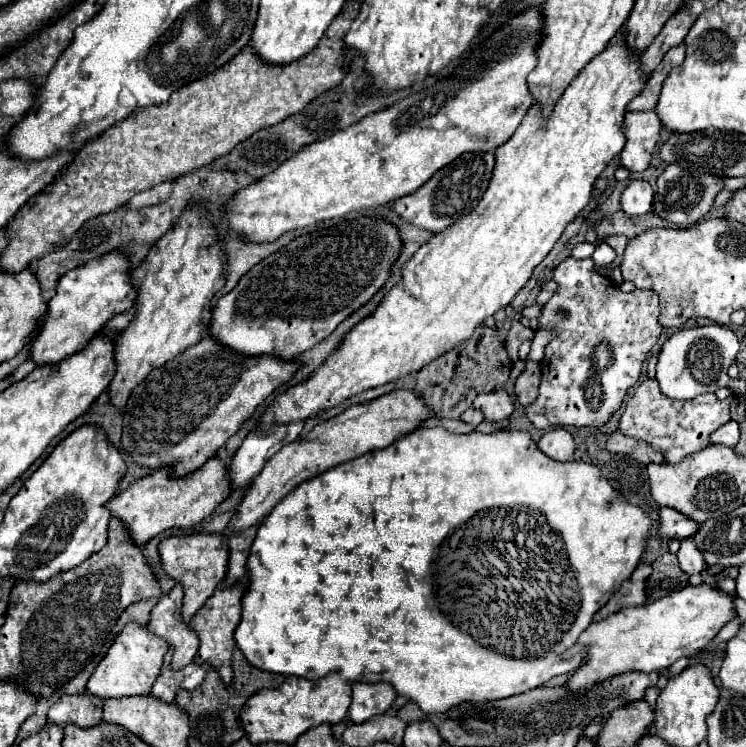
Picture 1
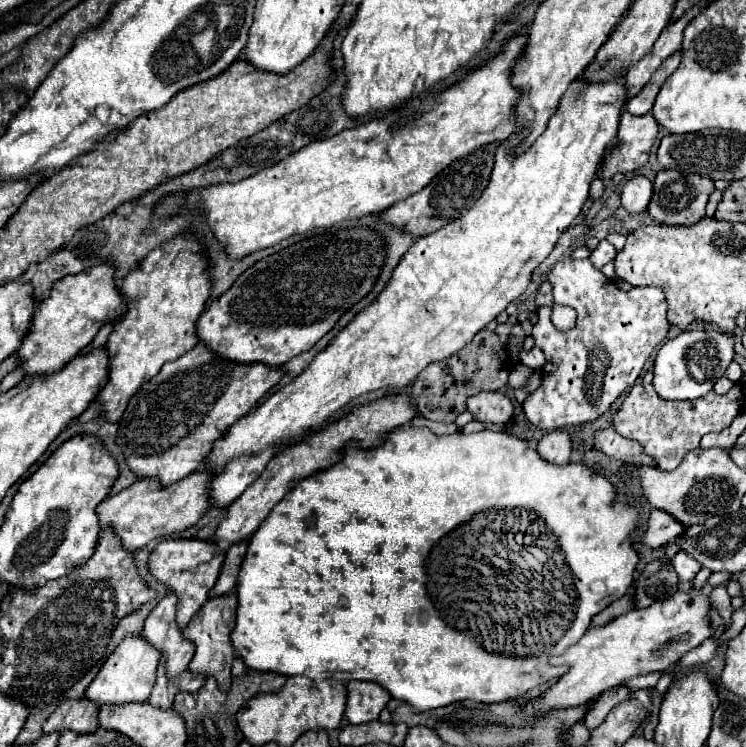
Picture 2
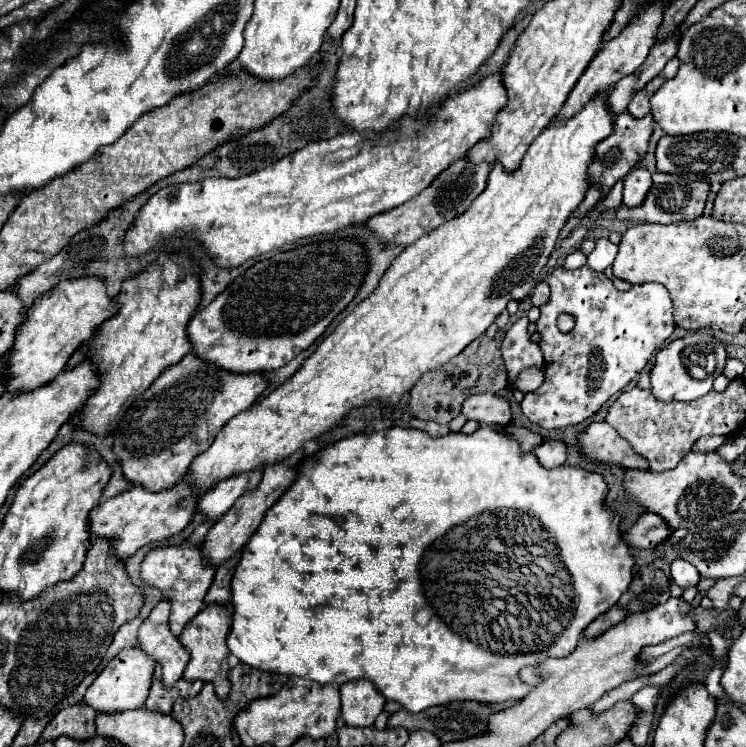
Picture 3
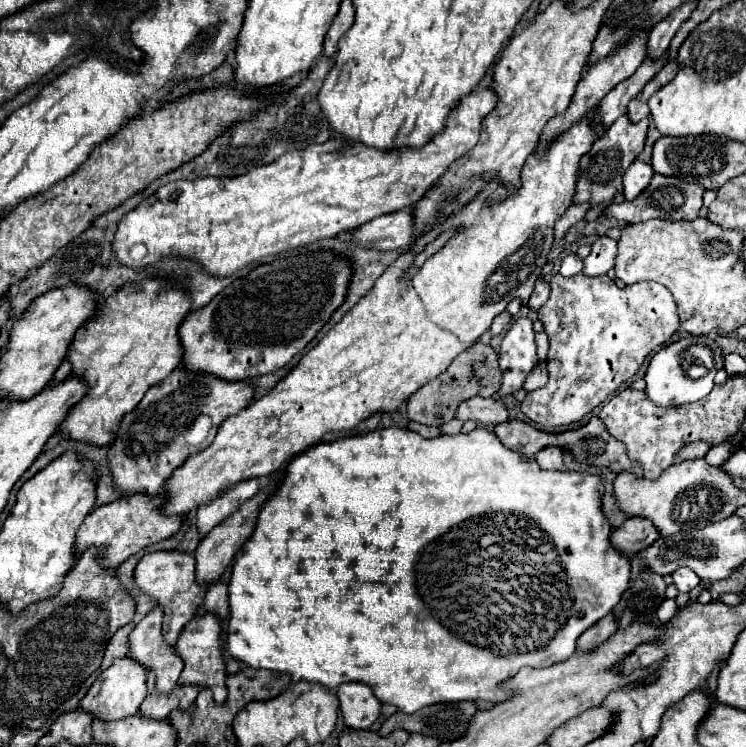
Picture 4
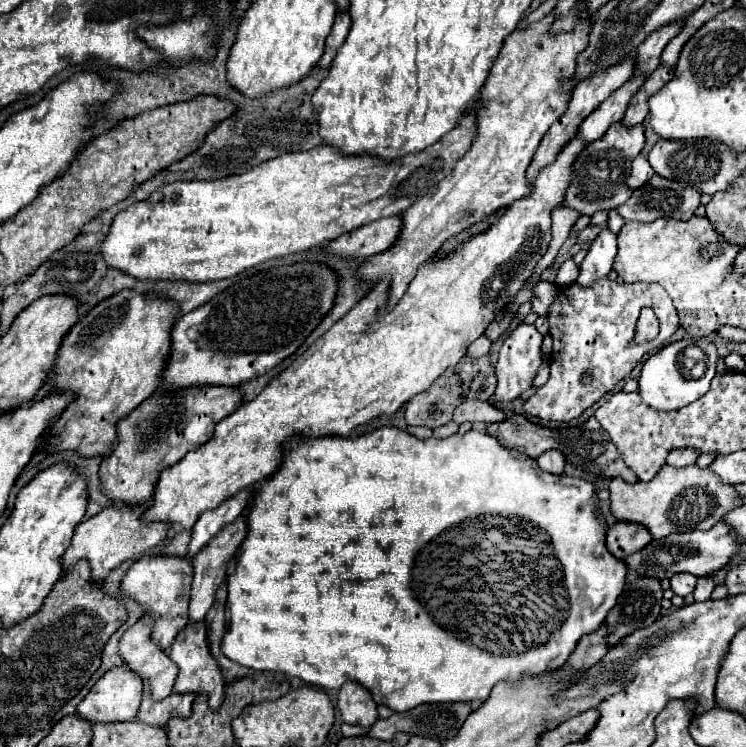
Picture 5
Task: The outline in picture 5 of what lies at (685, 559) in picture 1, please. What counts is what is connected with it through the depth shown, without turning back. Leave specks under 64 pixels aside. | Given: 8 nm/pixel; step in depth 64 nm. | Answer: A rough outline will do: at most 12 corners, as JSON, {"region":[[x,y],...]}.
{"region":[[676,574],[670,578],[678,596],[688,596],[696,588],[696,576]]}

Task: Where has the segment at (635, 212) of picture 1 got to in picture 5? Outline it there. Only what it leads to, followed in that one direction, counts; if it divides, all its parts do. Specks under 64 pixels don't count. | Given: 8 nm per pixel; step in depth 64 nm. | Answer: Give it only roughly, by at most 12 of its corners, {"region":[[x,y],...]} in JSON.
{"region":[[644,156],[632,160],[628,186],[644,186],[652,176],[650,162]]}

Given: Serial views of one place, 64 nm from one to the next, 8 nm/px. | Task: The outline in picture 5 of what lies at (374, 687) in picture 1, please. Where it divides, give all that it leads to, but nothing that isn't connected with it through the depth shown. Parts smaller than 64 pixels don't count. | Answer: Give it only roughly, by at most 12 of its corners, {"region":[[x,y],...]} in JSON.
{"region":[[356,682],[340,688],[342,720],[370,728],[378,720],[372,694]]}

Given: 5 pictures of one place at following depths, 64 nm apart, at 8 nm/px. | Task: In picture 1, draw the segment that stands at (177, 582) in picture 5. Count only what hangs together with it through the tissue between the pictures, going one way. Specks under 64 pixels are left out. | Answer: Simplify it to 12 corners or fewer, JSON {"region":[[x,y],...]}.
{"region":[[224,534],[160,542],[166,574],[184,586],[184,620],[224,582]]}

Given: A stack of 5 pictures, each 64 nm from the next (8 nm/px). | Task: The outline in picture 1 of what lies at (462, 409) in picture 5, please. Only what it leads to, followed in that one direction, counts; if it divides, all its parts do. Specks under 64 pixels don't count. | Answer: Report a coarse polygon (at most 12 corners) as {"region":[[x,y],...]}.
{"region":[[504,388],[476,396],[488,422],[504,422],[514,402]]}

